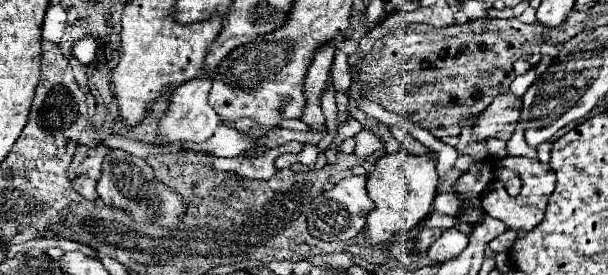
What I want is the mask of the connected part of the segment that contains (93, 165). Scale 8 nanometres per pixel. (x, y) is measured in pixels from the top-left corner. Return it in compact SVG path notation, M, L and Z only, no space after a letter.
M97 146L97 156L85 159L77 168L76 175L86 176L95 181L99 180L101 176L100 169L103 163L103 156L107 154L107 150L109 150L109 148L105 148L105 146Z

